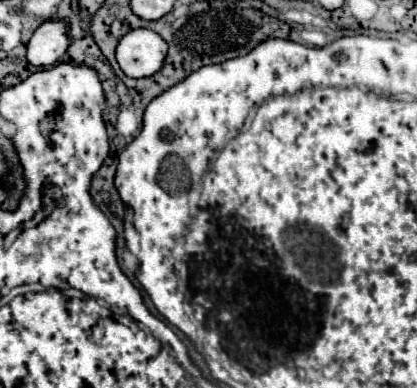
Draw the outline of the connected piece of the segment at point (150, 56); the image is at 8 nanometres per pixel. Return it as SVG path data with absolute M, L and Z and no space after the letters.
M133 29L117 45L117 63L133 79L157 73L163 67L165 55L165 39L151 29Z

